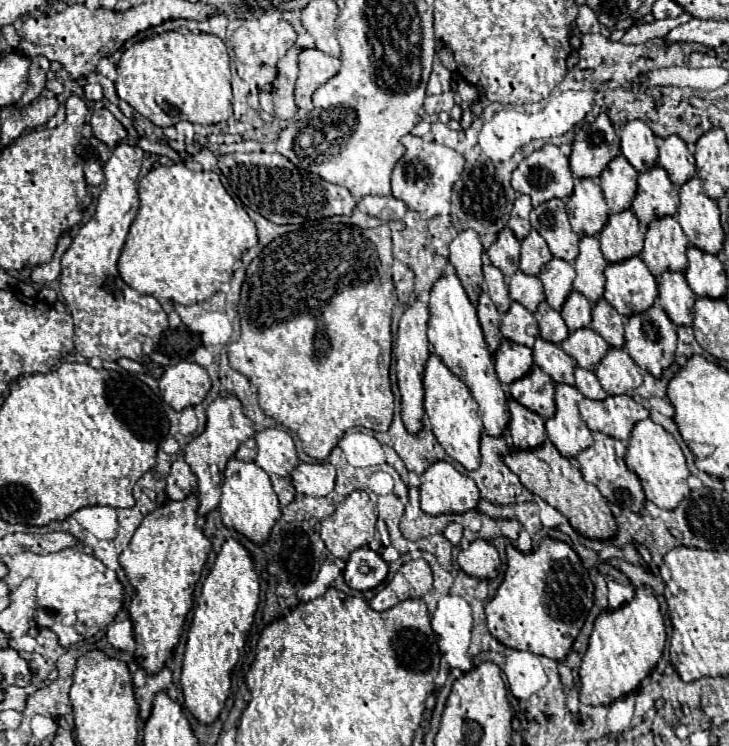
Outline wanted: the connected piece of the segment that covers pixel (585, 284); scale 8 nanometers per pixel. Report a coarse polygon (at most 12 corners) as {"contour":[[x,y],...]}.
{"contour":[[581,237],[573,289],[603,297],[607,261],[597,237]]}

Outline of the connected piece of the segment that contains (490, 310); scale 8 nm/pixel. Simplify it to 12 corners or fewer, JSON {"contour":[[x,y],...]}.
{"contour":[[481,293],[477,315],[491,353],[501,345],[501,315],[487,293]]}

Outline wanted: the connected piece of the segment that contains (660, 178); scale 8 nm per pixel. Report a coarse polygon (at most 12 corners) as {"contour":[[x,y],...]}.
{"contour":[[659,165],[639,175],[631,211],[643,227],[675,215],[679,189]]}

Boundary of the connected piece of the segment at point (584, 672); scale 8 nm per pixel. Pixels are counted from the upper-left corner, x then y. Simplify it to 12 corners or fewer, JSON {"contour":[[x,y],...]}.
{"contour":[[649,587],[603,611],[579,667],[579,699],[639,689],[665,645]]}

